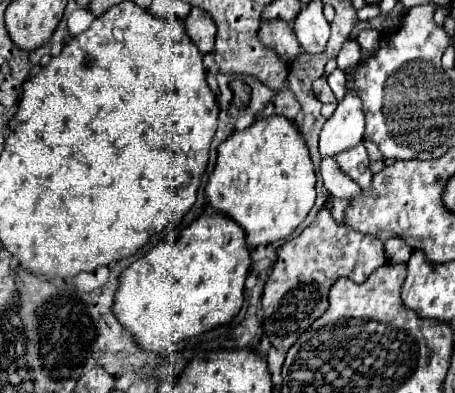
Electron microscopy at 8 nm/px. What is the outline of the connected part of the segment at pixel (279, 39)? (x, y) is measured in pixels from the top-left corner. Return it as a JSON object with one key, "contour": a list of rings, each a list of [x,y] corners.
{"contour":[[[272,20],[268,24],[262,24],[260,40],[264,46],[272,48],[286,64],[292,64],[300,54],[296,34],[284,20]]]}

